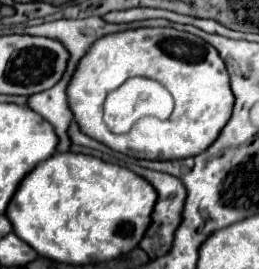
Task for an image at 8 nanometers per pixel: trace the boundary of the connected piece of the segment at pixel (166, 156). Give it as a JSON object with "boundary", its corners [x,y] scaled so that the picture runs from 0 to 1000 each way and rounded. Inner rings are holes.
{"boundary":[[[502,104],[378,141],[332,216],[301,230],[255,349],[286,446],[332,506],[448,565],[564,595],[687,595],[780,572],[880,454],[903,394],[880,268],[834,178],[749,126],[672,104]],[[510,283],[587,290],[649,327],[672,357],[672,416],[649,446],[525,454],[502,491],[432,498],[394,454],[409,349]]]}

